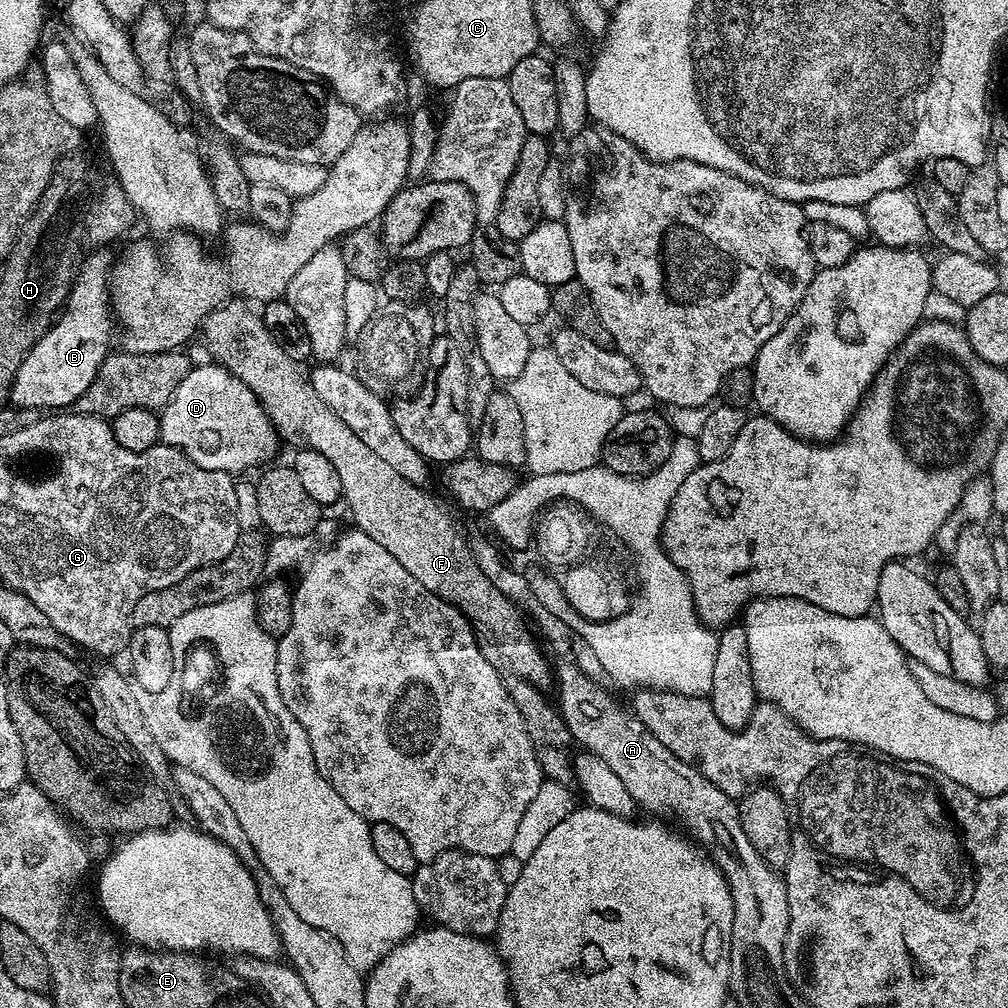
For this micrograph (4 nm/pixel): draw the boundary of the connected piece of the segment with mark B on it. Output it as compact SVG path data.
M92 250L92 253L83 260L79 265L78 271L75 273L72 287L68 290L67 301L59 313L58 319L53 323L52 327L49 328L48 333L44 335L38 343L32 347L31 350L26 354L26 358L22 358L22 366L18 366L18 374L14 374L14 382L12 383L12 390L10 393L10 400L13 405L17 408L31 408L33 410L64 410L69 406L75 405L76 399L82 394L86 394L86 390L90 386L90 382L94 382L94 378L98 374L98 370L102 366L102 362L110 355L110 349L108 348L111 344L114 344L114 336L112 340L112 324L114 328L114 313L112 305L110 303L110 297L108 294L108 277L110 275L110 269L114 263L113 253L108 253L108 250Z

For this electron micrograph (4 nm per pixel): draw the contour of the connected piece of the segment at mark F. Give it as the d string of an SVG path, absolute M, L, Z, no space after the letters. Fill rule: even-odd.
M232 298L204 319L202 336L204 332L204 340L212 351L211 359L221 368L225 368L231 376L237 376L260 399L266 414L276 427L277 437L283 443L285 440L286 443L296 444L295 446L300 448L318 450L323 456L330 458L334 470L338 470L338 479L342 481L343 503L348 503L348 512L356 523L353 525L359 531L370 534L370 538L374 538L378 546L390 550L390 554L394 554L394 558L398 558L398 562L402 562L405 570L414 574L414 578L422 582L426 590L436 593L448 604L459 608L469 621L477 622L477 619L484 626L496 625L500 642L505 647L504 660L512 667L509 669L522 679L529 680L535 688L547 689L547 684L549 687L553 683L554 672L550 664L548 668L548 660L544 657L543 650L536 645L537 637L533 629L524 625L525 617L521 609L508 597L503 596L494 586L494 582L486 578L486 574L482 574L478 562L472 557L469 541L466 536L464 540L463 534L456 529L451 514L430 493L424 492L428 490L419 484L411 484L406 478L402 478L402 474L398 474L398 470L394 470L394 466L389 466L383 458L378 458L378 454L374 454L374 450L370 450L370 446L366 446L366 442L362 442L362 438L358 438L358 434L354 434L354 430L350 430L350 426L346 426L346 422L342 422L342 418L338 418L338 414L330 410L326 402L322 402L322 398L318 398L318 394L314 394L305 373L304 376L300 373L301 365L291 360L278 346L278 342L274 342L270 330L266 330L261 313L251 312L247 307L251 308L243 299Z

